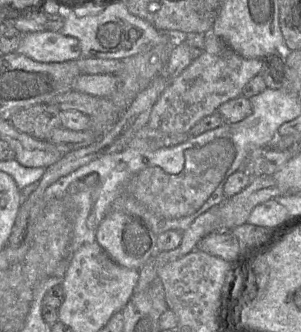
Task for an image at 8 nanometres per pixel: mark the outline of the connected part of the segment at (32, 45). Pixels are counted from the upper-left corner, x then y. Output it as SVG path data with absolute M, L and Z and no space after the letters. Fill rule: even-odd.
M51 30L25 34L16 52L43 63L78 60L82 57L77 38Z

